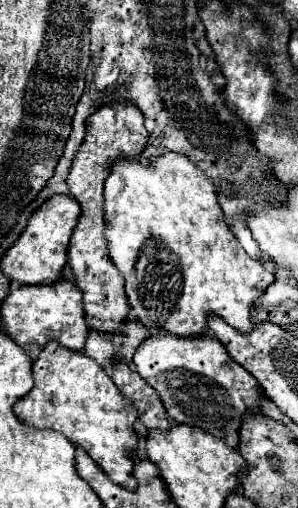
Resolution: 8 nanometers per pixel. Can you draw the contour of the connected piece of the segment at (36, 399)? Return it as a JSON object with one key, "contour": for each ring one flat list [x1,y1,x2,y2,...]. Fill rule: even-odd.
{"contour":[[50,341,32,365,34,387,16,405,16,417,34,429,52,429,62,433,72,445,82,447,98,467,120,487,136,491,138,483,132,475,136,457,136,409,124,399,114,381,92,359,82,353,68,351]]}

